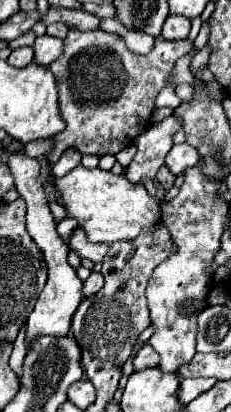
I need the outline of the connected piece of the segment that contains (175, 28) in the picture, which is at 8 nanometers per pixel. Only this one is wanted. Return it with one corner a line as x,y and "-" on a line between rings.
168,16
162,28
162,38
168,40
184,40
190,32
190,20
184,16

